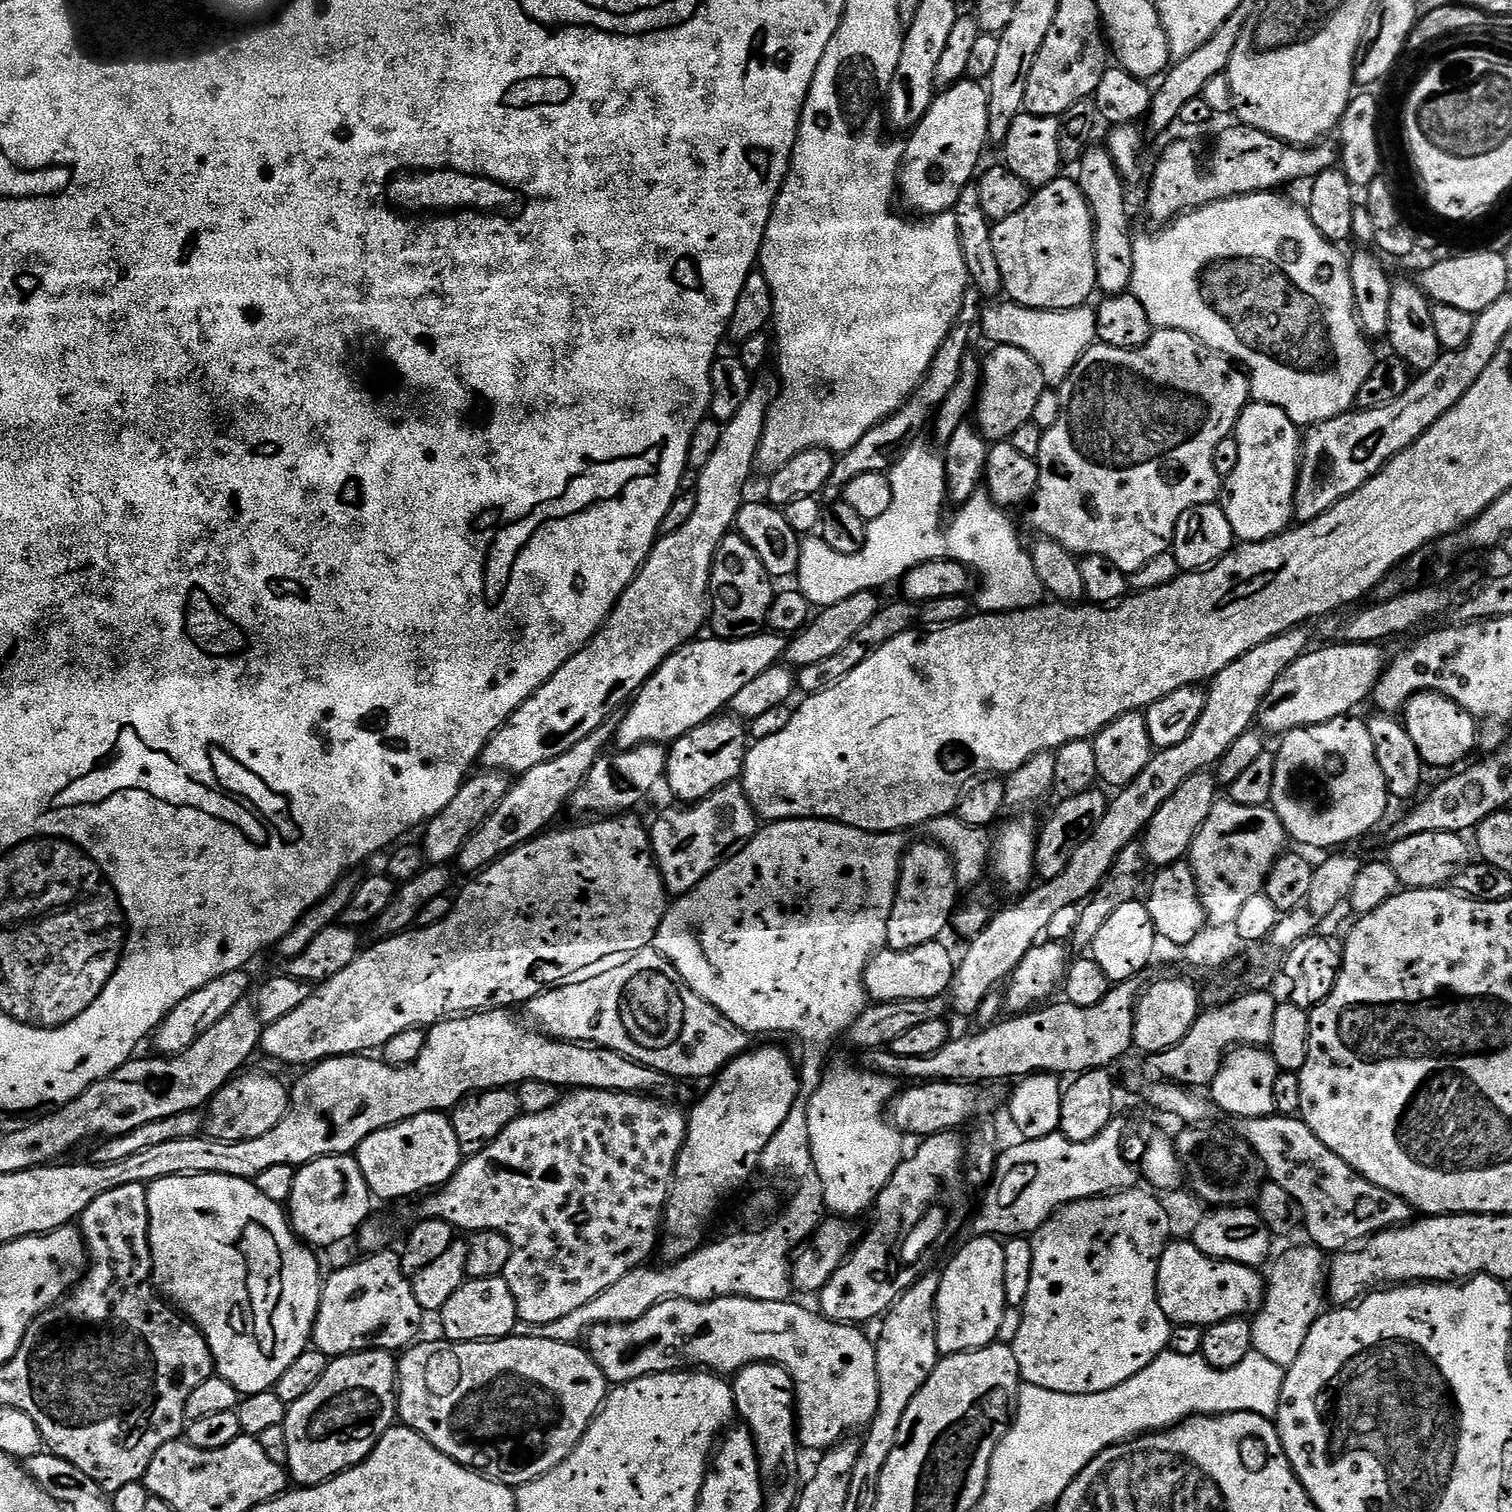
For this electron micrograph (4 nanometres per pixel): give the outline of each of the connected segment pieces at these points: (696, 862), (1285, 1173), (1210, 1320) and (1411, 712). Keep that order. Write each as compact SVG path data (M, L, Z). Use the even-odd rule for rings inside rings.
M740 782L722 786L697 804L676 807L680 808L666 809L653 824L650 824L652 857L656 859L660 877L664 880L664 891L672 898L693 892L711 872L721 868L730 857L737 856L754 839L758 831L758 817L744 794L743 783Z
M1273 1114L1262 1118L1250 1118L1240 1120L1238 1126L1239 1135L1258 1154L1260 1161L1264 1163L1264 1171L1270 1177L1271 1183L1282 1186L1286 1194L1290 1194L1292 1203L1297 1204L1302 1213L1302 1224L1308 1227L1307 1239L1315 1247L1328 1254L1343 1252L1349 1246L1359 1245L1377 1232L1384 1232L1387 1228L1395 1228L1401 1224L1407 1224L1413 1219L1414 1209L1402 1198L1374 1186L1362 1174L1358 1174L1334 1150L1330 1150L1316 1135L1306 1126L1304 1121L1296 1116L1282 1116Z
M1187 1239L1184 1240L1178 1241L1177 1244L1176 1241L1169 1243L1165 1248L1156 1275L1156 1296L1160 1300L1162 1310L1173 1325L1198 1324L1207 1326L1223 1320L1244 1318L1259 1309L1260 1305L1264 1303L1266 1280L1257 1269L1249 1268L1247 1264L1212 1260L1206 1254L1202 1254L1202 1250L1198 1250L1195 1244Z
M1419 692L1410 697L1402 709L1402 723L1410 738L1414 738L1414 746L1418 746L1418 754L1429 769L1455 769L1463 765L1476 748L1476 717L1462 710L1458 702L1437 692Z

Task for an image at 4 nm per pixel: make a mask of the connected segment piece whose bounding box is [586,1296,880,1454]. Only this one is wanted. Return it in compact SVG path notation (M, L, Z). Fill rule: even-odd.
M727 1296L726 1298L718 1298L717 1300L664 1300L661 1304L655 1304L650 1310L646 1310L646 1314L642 1314L642 1318L638 1318L629 1324L593 1324L587 1329L588 1344L586 1343L586 1351L592 1355L594 1362L598 1362L598 1366L602 1370L602 1374L607 1378L609 1385L625 1384L631 1380L637 1380L643 1376L653 1376L659 1372L679 1372L684 1369L688 1370L711 1370L716 1374L734 1374L738 1370L742 1370L748 1364L754 1362L770 1362L771 1364L781 1364L784 1369L792 1375L792 1381L796 1387L796 1419L798 1421L798 1440L805 1449L813 1448L816 1454L823 1453L825 1450L840 1443L855 1428L859 1430L867 1429L868 1425L876 1416L878 1410L878 1398L880 1391L878 1390L878 1362L876 1361L876 1346L873 1337L868 1337L864 1333L863 1327L854 1324L834 1324L831 1320L826 1319L823 1314L811 1312L808 1308L803 1308L800 1304L792 1304L791 1299L779 1300L778 1302L762 1302L754 1298L746 1298L745 1296Z

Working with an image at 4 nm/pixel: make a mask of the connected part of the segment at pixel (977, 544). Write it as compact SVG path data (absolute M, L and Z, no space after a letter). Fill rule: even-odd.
M923 442L913 443L904 449L902 455L890 469L894 502L890 502L890 510L882 514L882 518L868 521L866 542L858 554L838 554L834 550L817 546L805 547L798 558L798 570L794 577L798 582L798 590L805 596L813 609L823 610L838 602L846 602L859 592L881 590L887 584L903 581L904 575L914 566L931 560L957 560L962 562L978 577L984 585L980 588L974 604L981 613L985 612L1017 612L1034 608L1045 603L1044 583L1040 581L1038 570L1034 570L1032 553L1027 547L1020 545L1020 536L1012 525L1007 511L992 501L987 491L977 491L964 504L955 509L956 517L948 524L945 532L940 532L940 523L944 520L944 504L948 500L947 480L944 473L944 457L935 447L927 448Z

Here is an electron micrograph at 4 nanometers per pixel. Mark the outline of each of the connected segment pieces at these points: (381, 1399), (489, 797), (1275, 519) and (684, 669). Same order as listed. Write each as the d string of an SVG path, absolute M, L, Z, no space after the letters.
M369 1350L337 1356L322 1374L318 1386L310 1394L302 1394L298 1402L288 1405L283 1426L286 1430L288 1462L286 1471L300 1486L325 1484L348 1468L358 1466L374 1450L374 1446L398 1420L398 1360L391 1352Z
M480 770L480 773L478 772L465 779L458 794L454 794L454 802L450 802L450 806L446 806L446 810L439 812L433 820L427 821L426 827L423 829L425 832L422 847L424 859L429 865L451 865L459 857L462 846L482 826L482 822L486 822L486 818L490 818L490 814L494 814L498 802L502 802L502 798L506 798L510 787L509 773L499 770Z
M1249 402L1242 410L1234 435L1238 442L1238 466L1223 481L1218 503L1237 541L1253 544L1269 540L1287 532L1294 520L1302 432L1278 406Z
M771 630L741 640L700 639L693 639L668 656L659 670L640 687L623 713L624 721L621 719L616 725L614 744L617 749L637 748L639 744L671 745L673 740L682 738L682 734L694 730L694 726L702 726L713 716L723 713L726 706L731 705L734 694L742 690L742 686L747 686L753 678L758 678L762 670L777 667L788 650L788 640Z

